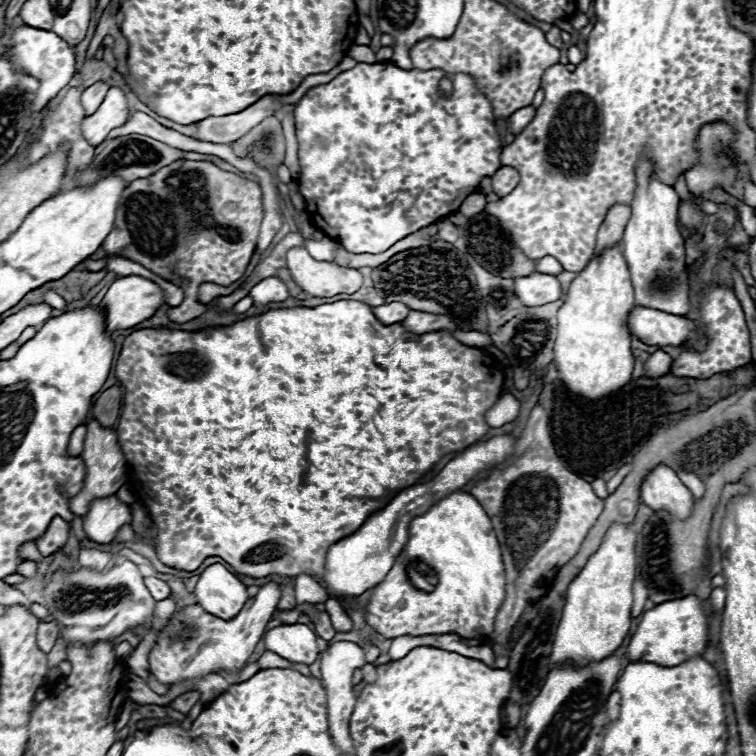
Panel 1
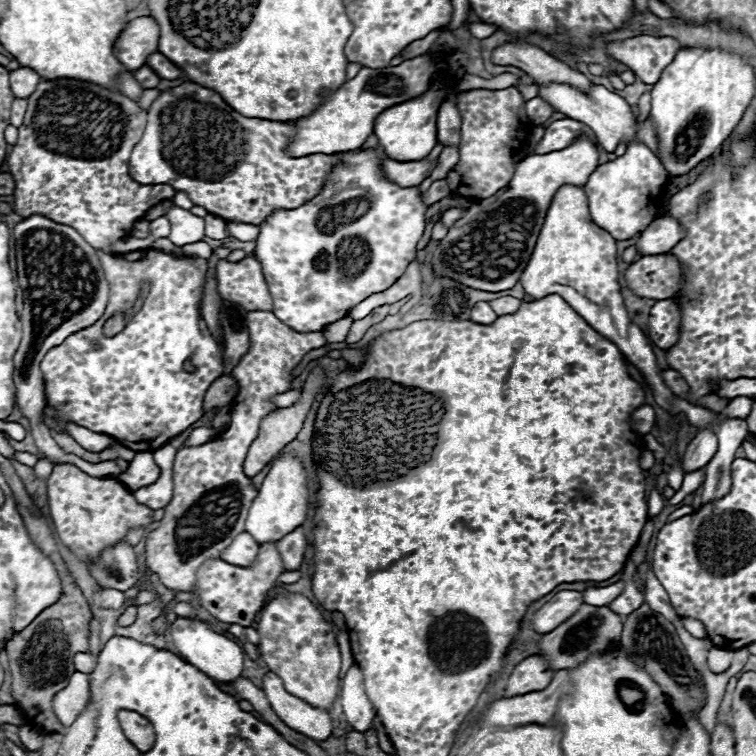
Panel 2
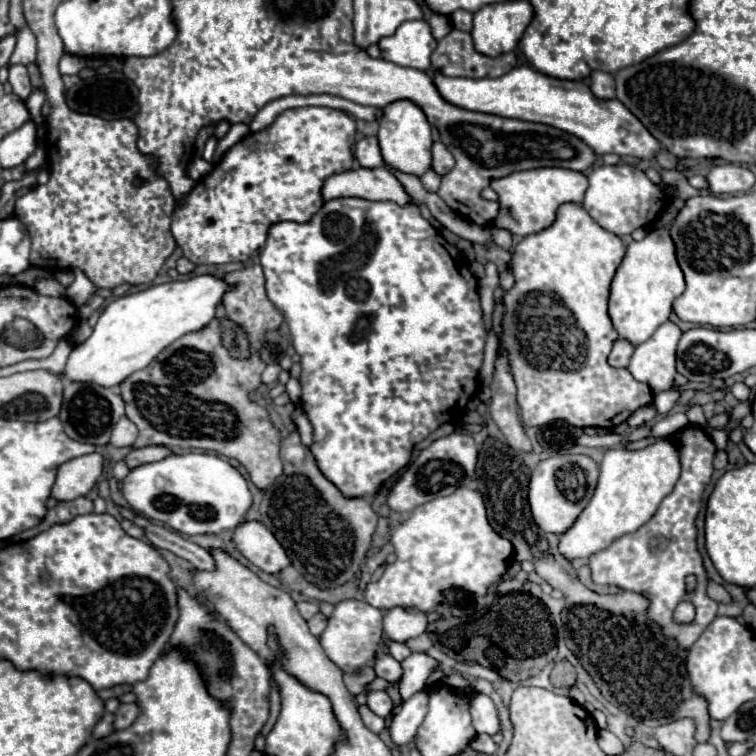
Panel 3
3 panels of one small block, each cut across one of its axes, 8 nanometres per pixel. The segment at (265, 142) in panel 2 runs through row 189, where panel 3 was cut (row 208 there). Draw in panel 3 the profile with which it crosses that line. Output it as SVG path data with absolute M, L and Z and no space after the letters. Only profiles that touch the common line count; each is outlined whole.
M322 106L290 108L276 116L264 130L250 132L238 140L224 158L176 204L172 212L170 232L182 248L184 258L192 264L228 264L256 258L264 246L268 232L278 222L306 224L322 206L322 186L334 176L352 168L352 146L356 140L356 122L342 110Z

